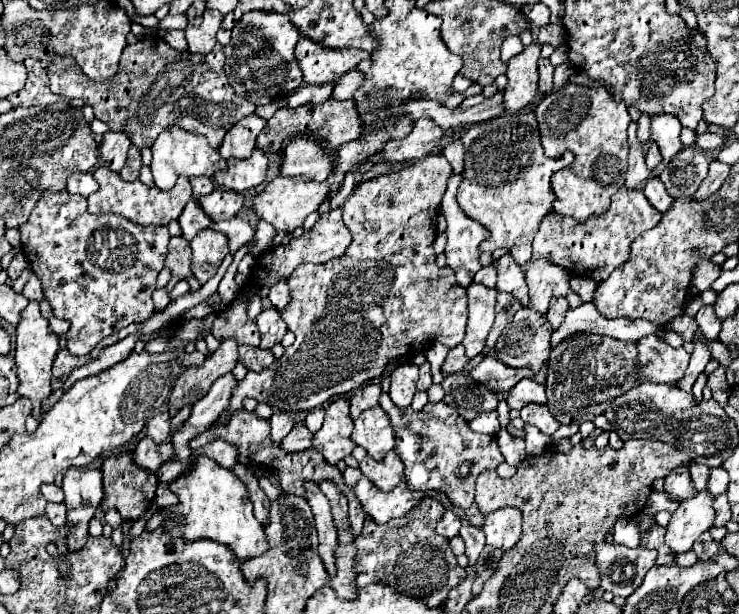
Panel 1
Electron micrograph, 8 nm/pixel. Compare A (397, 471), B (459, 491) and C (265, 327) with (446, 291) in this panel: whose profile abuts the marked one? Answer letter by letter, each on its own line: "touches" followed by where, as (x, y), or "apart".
A: apart
B: touches (388, 362)
C: touches (284, 321)

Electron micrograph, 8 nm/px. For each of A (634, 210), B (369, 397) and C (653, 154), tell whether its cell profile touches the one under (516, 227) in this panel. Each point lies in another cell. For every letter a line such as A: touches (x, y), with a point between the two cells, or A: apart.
A: touches (536, 232)
B: apart
C: apart

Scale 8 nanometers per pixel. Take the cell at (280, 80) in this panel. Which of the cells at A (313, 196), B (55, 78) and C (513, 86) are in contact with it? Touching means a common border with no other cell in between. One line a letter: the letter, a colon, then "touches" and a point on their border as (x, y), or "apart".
A: apart
B: touches (230, 83)
C: apart

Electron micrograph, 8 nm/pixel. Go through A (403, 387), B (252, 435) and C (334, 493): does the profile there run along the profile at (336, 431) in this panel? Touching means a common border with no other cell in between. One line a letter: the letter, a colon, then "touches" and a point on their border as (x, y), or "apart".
A: apart
B: touches (323, 456)
C: apart

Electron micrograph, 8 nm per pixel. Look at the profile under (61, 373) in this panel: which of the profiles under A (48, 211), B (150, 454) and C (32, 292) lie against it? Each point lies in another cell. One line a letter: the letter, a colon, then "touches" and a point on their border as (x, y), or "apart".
A: touches (74, 354)
B: apart
C: apart

